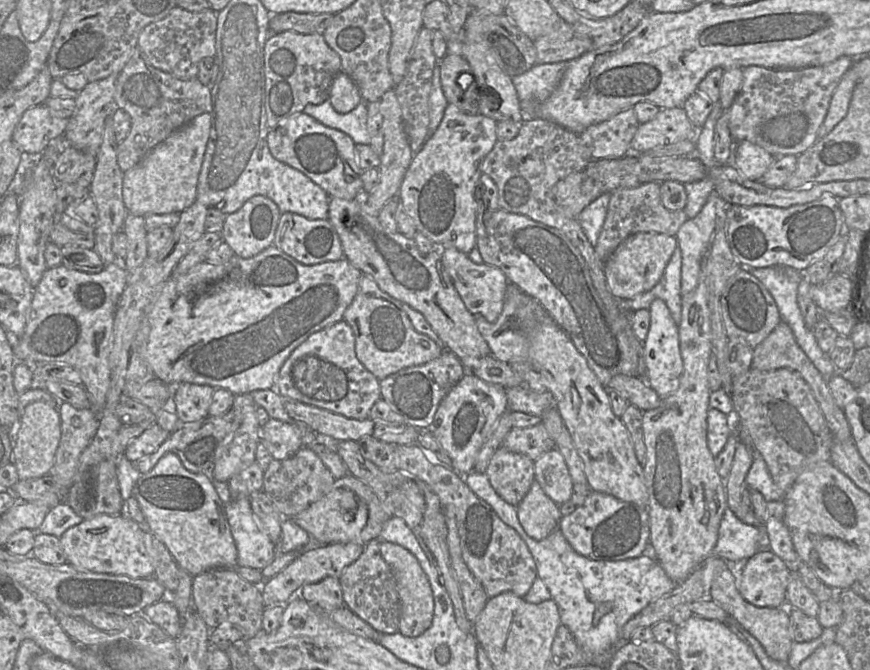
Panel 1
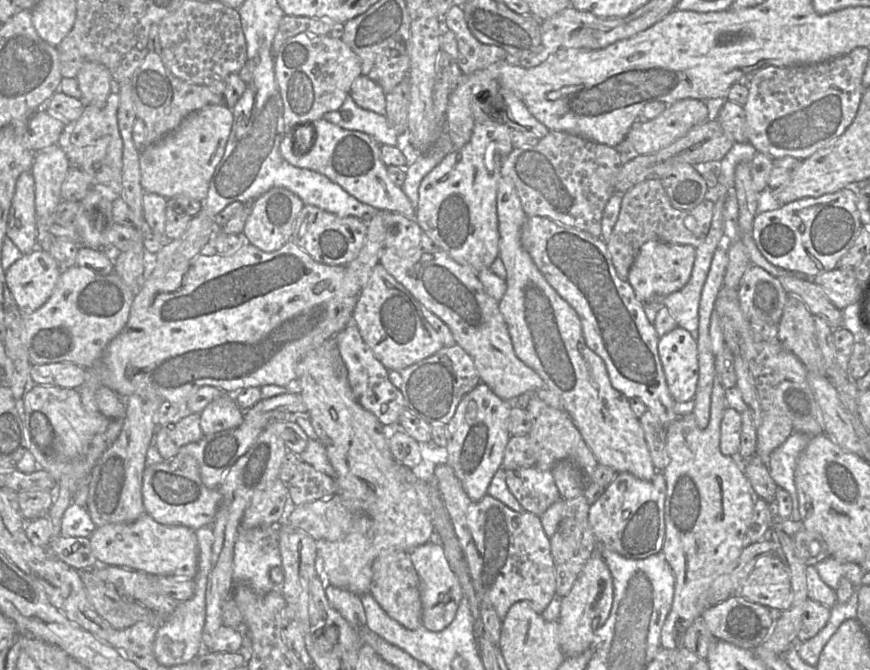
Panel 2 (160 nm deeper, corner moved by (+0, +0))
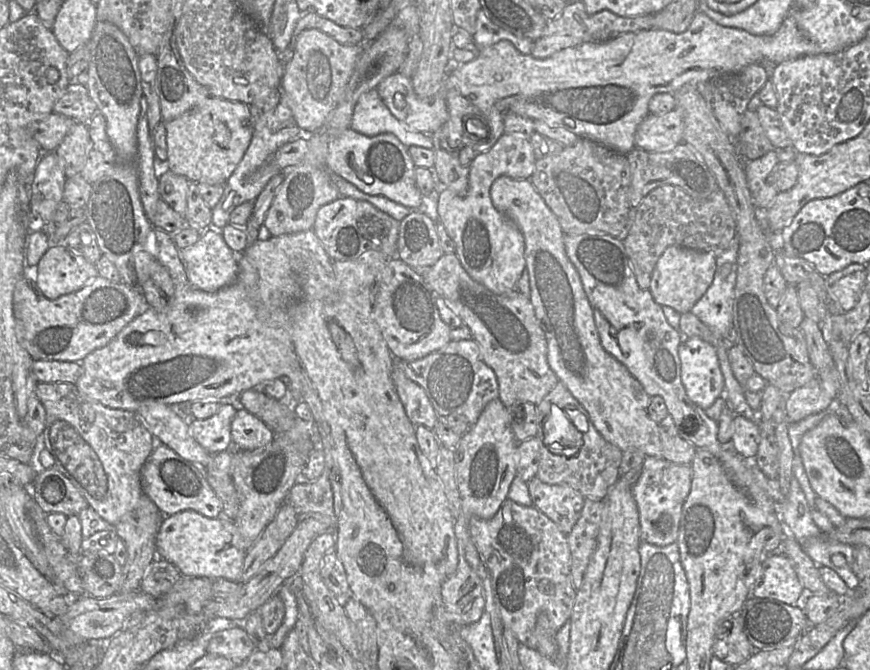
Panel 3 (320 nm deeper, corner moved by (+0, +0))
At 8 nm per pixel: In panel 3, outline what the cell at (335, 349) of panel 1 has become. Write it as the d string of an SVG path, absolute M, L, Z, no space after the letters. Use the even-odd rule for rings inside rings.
M395 361L391 377L409 421L414 425L423 425L433 430L439 417L424 390L406 378L400 361Z

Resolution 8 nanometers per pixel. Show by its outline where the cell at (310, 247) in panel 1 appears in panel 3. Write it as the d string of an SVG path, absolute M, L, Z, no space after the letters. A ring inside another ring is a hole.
M340 197L319 208L312 230L332 260L349 260L369 250L395 257L399 226L398 220L367 201Z

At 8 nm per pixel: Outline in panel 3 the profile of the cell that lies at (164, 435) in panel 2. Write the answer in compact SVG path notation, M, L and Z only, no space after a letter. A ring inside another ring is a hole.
M221 403L218 411L206 419L189 419L190 435L209 453L232 448L231 422L240 408L237 404Z

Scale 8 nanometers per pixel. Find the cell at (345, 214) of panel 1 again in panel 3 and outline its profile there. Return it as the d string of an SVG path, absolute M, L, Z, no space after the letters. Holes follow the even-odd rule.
M455 253L443 254L420 275L470 329L481 358L497 377L498 399L503 405L508 410L526 402L538 405L559 379L548 364L546 341L529 300L527 272L518 281L518 291L503 294L492 292L471 278Z

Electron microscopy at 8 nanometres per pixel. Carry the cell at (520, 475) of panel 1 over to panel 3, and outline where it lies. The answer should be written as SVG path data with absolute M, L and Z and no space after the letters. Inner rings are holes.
M537 477L527 482L533 506L569 534L580 517L585 497L567 485L547 484Z

